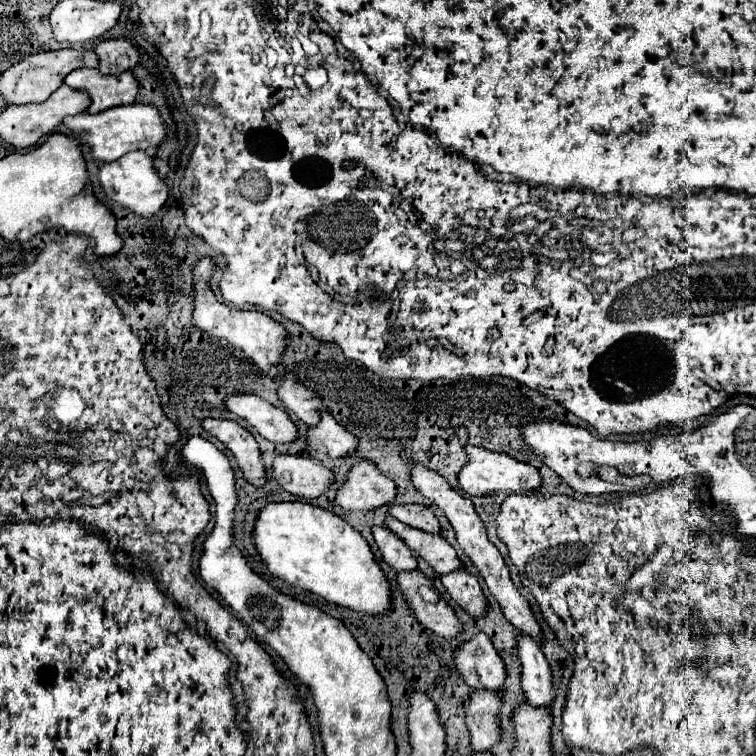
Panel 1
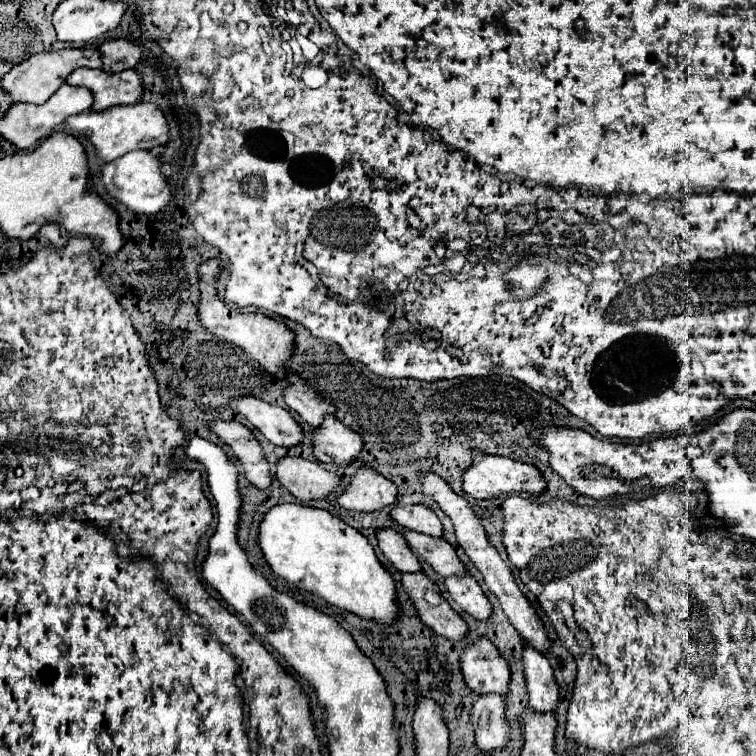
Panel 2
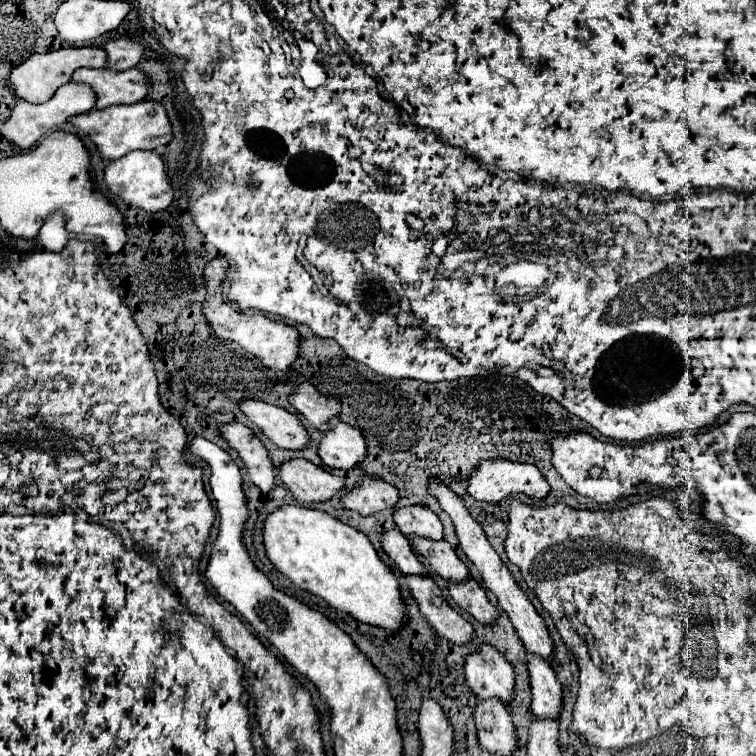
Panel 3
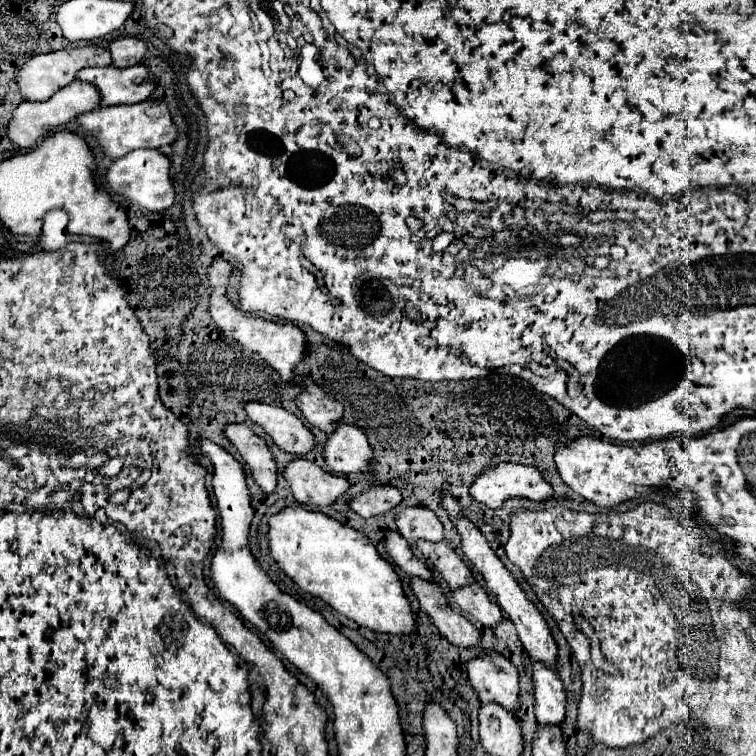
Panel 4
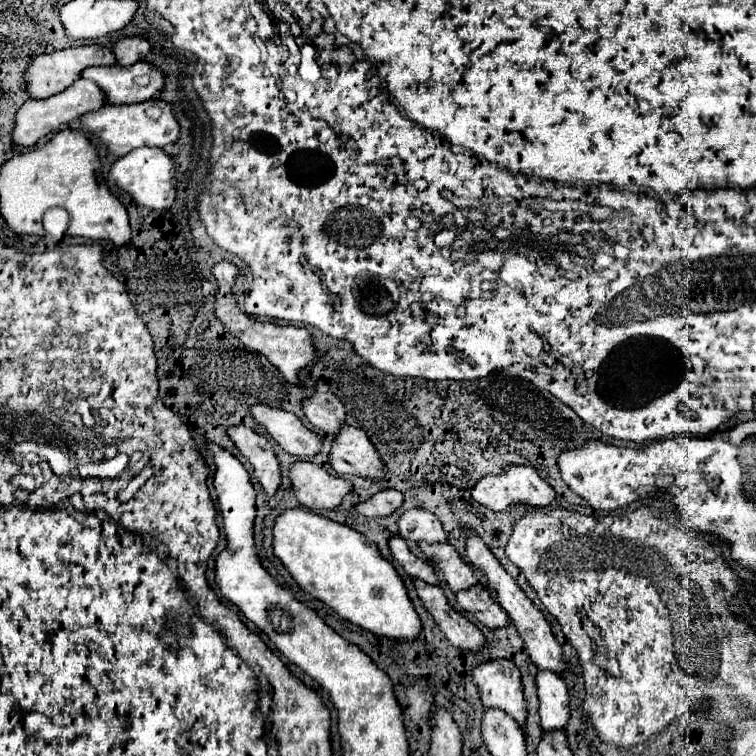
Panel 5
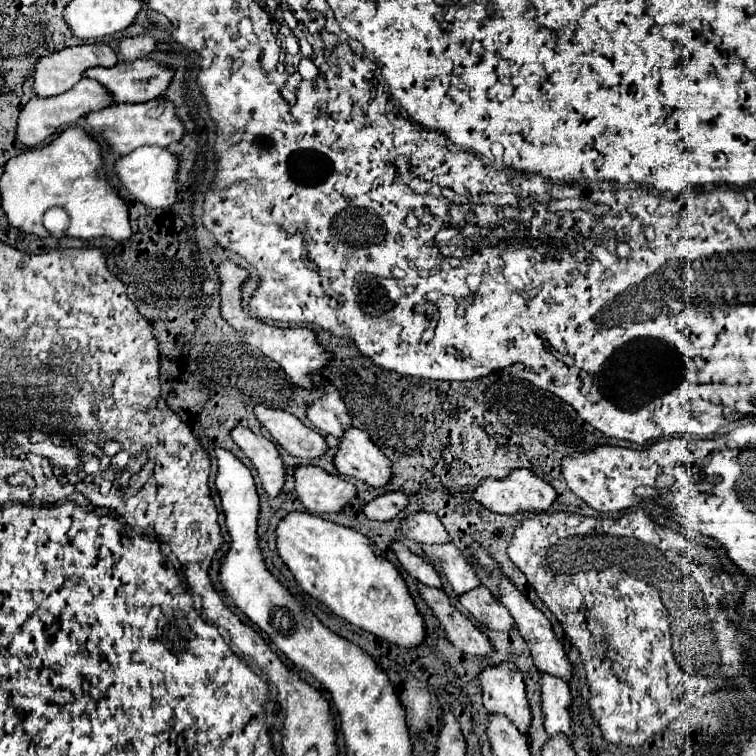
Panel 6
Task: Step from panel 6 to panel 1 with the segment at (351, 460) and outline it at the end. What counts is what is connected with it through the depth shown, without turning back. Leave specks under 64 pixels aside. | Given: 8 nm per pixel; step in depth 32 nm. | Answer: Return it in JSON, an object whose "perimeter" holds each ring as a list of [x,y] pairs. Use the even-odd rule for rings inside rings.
{"perimeter":[[[328,412],[320,414],[320,424],[308,426],[306,430],[308,454],[314,460],[334,460],[356,450],[356,436],[344,432]]]}

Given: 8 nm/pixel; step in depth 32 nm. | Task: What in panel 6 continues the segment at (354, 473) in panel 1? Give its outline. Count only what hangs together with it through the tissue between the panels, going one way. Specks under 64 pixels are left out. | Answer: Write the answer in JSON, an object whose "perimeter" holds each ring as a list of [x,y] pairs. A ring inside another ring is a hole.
{"perimeter":[[[384,492],[376,496],[372,502],[360,506],[362,514],[366,514],[372,520],[390,520],[394,518],[404,506],[408,504],[408,498],[400,492]]]}

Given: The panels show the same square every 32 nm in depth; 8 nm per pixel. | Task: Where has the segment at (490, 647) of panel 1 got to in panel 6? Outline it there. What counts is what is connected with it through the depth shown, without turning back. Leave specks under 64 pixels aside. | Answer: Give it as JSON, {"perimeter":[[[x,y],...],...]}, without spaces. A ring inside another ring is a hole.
{"perimeter":[[[512,662],[486,666],[478,672],[482,700],[488,712],[504,712],[520,732],[526,734],[530,724],[530,708],[524,692],[520,670]]]}

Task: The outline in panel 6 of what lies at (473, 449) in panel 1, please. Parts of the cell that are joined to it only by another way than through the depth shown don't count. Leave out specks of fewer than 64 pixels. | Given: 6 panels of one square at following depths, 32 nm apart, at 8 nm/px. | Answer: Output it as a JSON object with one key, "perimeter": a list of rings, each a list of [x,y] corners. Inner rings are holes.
{"perimeter":[[[516,468],[506,478],[486,478],[474,490],[476,502],[480,502],[484,508],[488,508],[492,512],[500,512],[500,514],[512,514],[518,510],[542,512],[542,510],[548,510],[552,506],[554,498],[556,498],[556,490],[550,484],[546,484],[544,480],[540,480],[528,468]]]}

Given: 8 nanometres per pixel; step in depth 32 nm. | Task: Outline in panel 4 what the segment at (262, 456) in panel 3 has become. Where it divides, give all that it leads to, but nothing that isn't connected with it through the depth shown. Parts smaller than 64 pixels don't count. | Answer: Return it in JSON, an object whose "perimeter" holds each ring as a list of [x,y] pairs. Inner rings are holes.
{"perimeter":[[[228,424],[224,428],[226,438],[232,442],[232,446],[240,452],[244,462],[250,468],[252,480],[264,490],[264,492],[274,492],[276,488],[276,476],[278,468],[276,462],[266,446],[266,442],[256,436],[246,424]]]}

